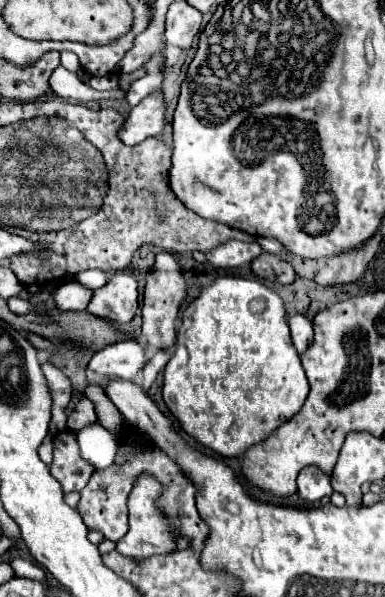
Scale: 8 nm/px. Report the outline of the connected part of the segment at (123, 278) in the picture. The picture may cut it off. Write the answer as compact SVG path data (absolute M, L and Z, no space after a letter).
M116 272L110 282L94 292L88 312L112 322L130 322L138 310L138 282L126 272Z

